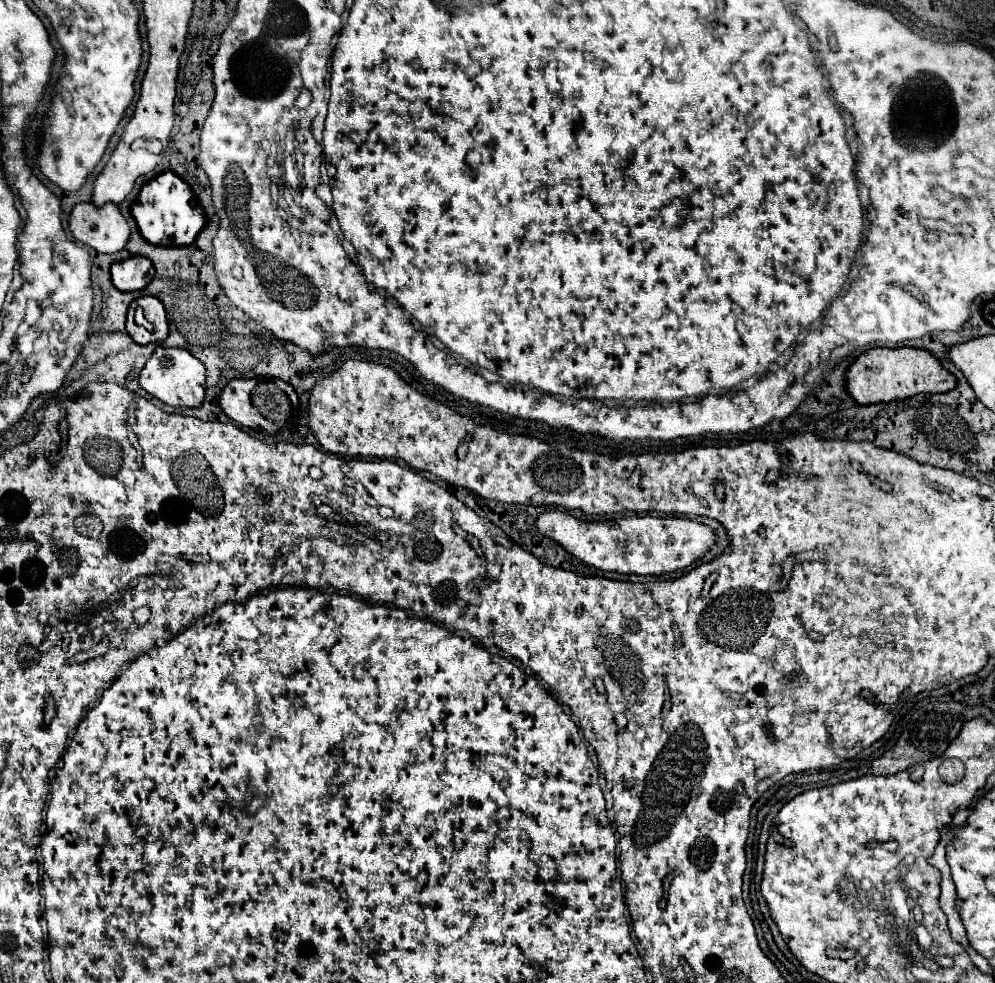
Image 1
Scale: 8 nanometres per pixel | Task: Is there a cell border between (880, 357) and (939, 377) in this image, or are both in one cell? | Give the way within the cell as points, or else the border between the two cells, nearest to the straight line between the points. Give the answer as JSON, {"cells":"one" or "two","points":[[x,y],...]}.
{"cells":"one","points":[[929,368]]}

